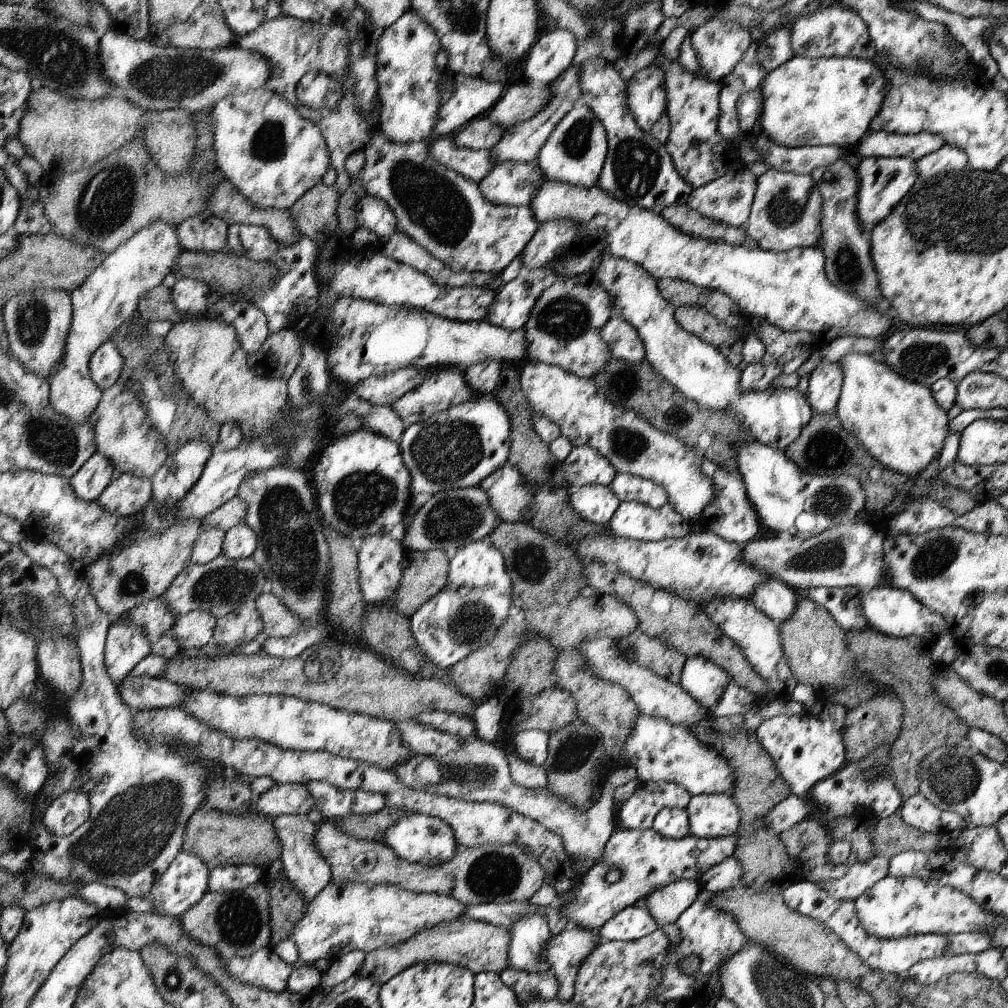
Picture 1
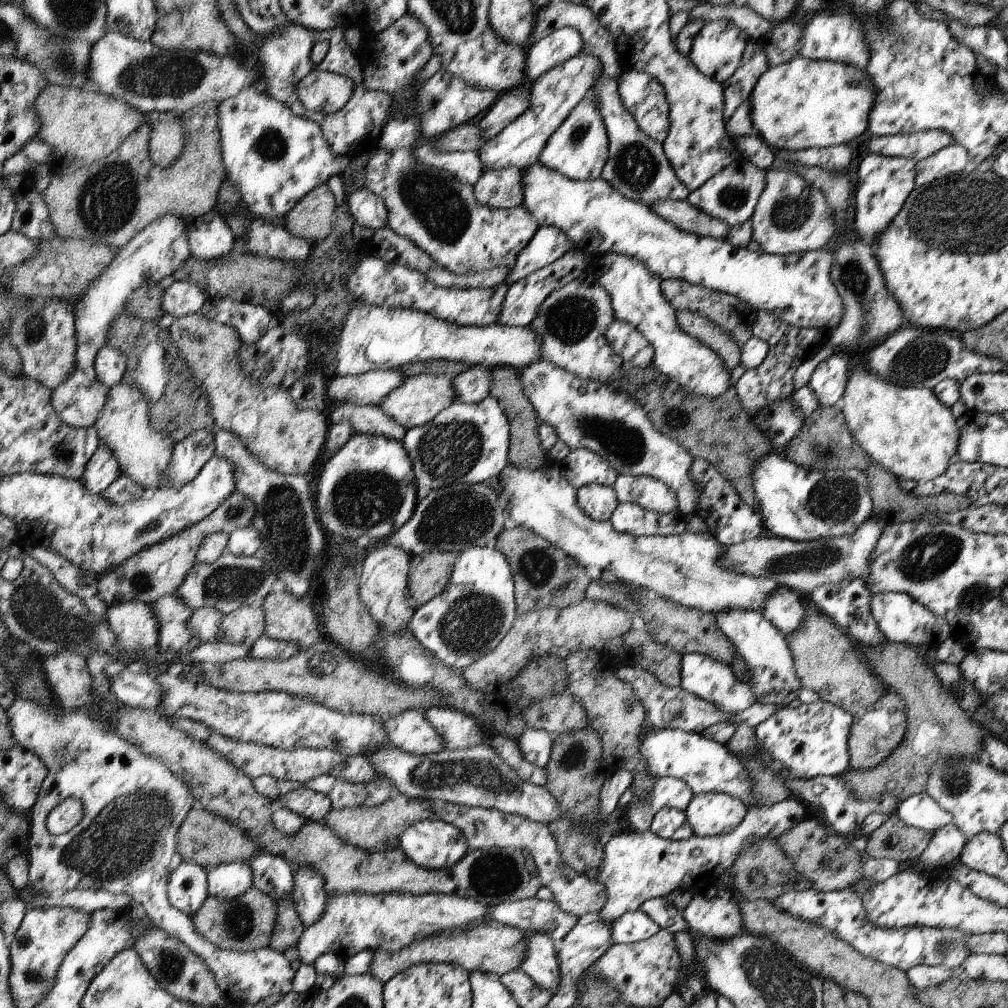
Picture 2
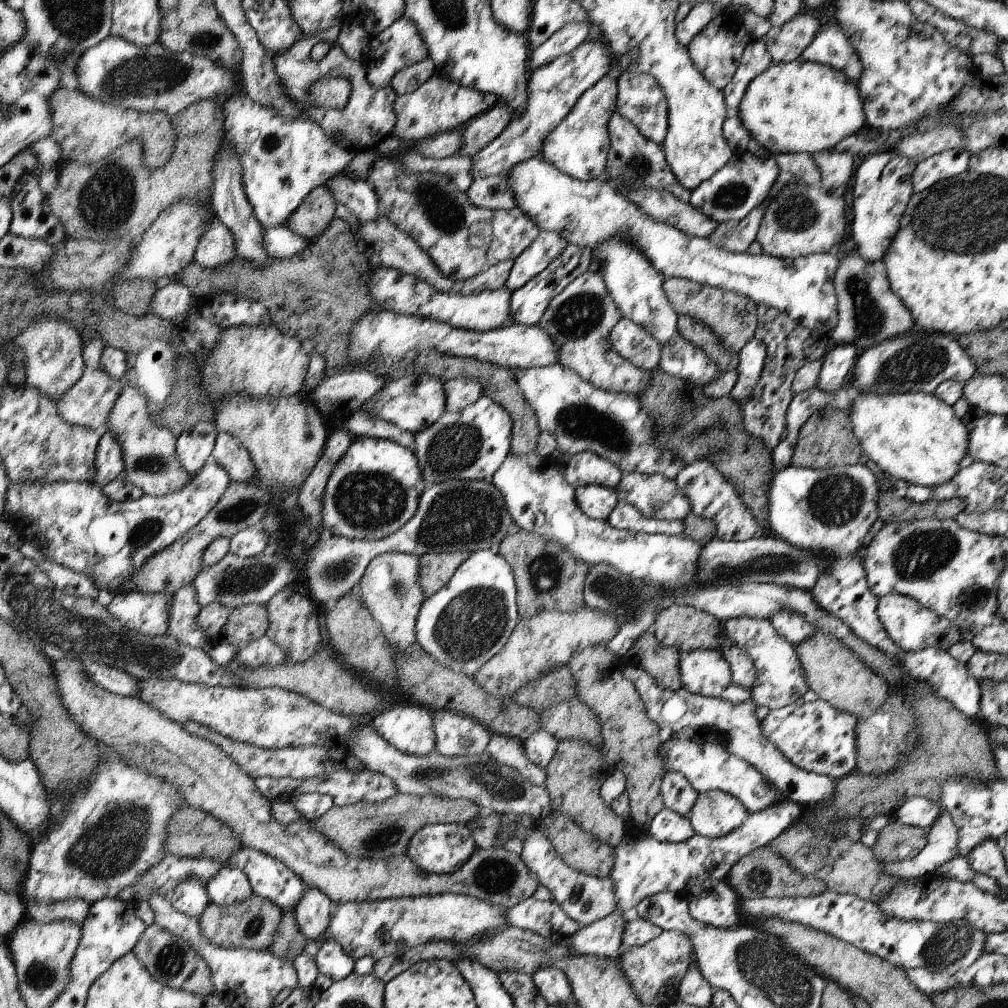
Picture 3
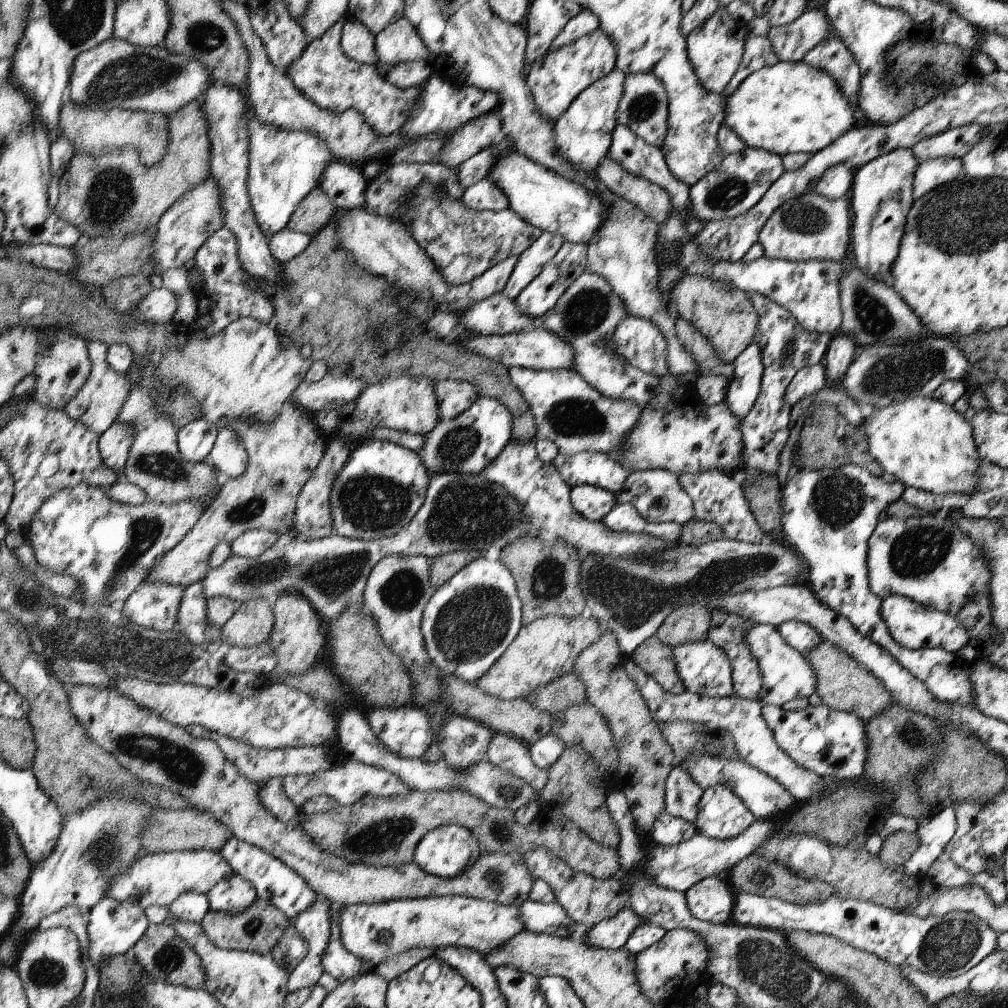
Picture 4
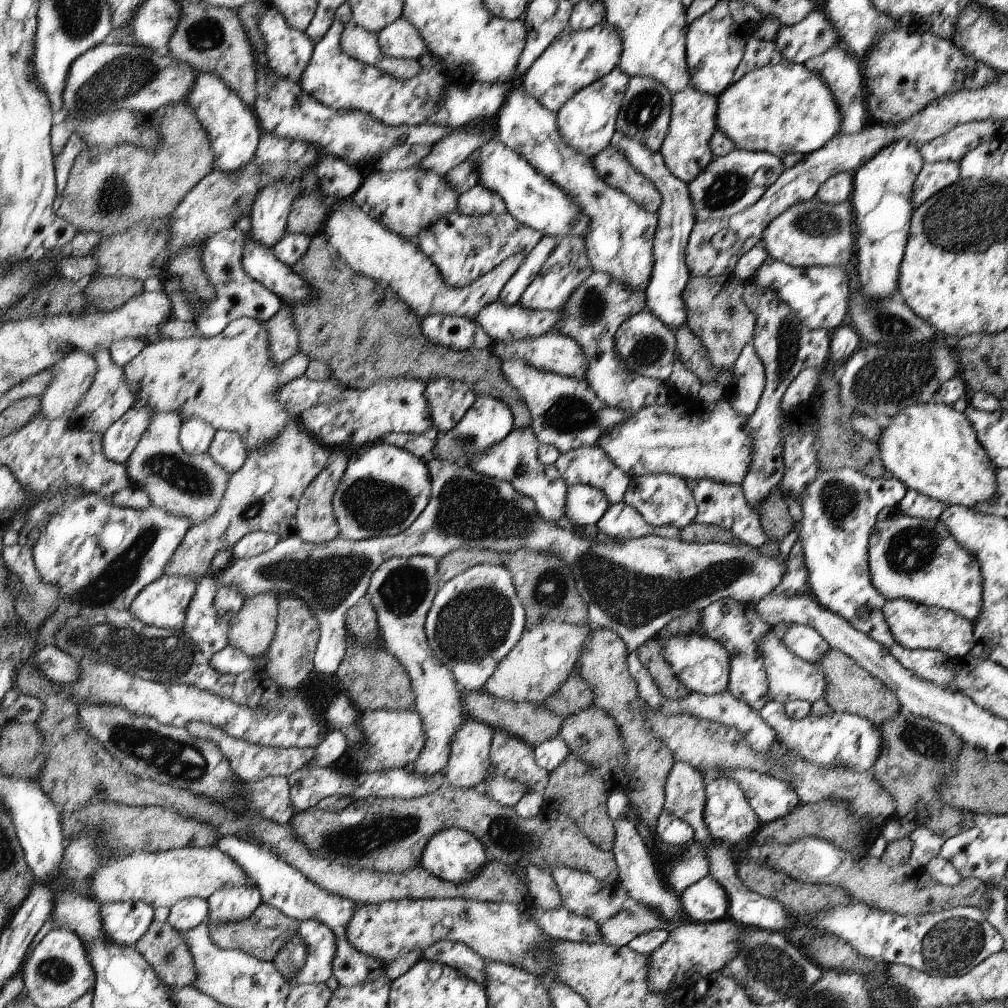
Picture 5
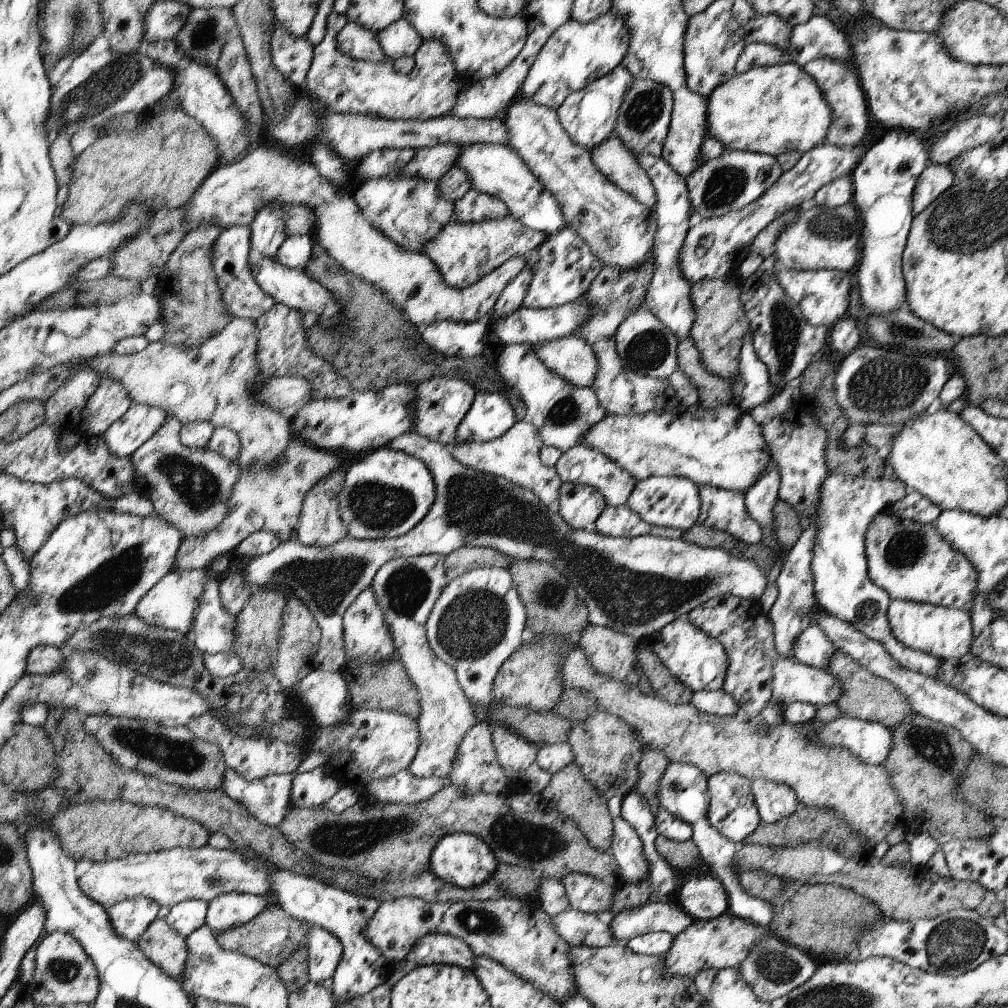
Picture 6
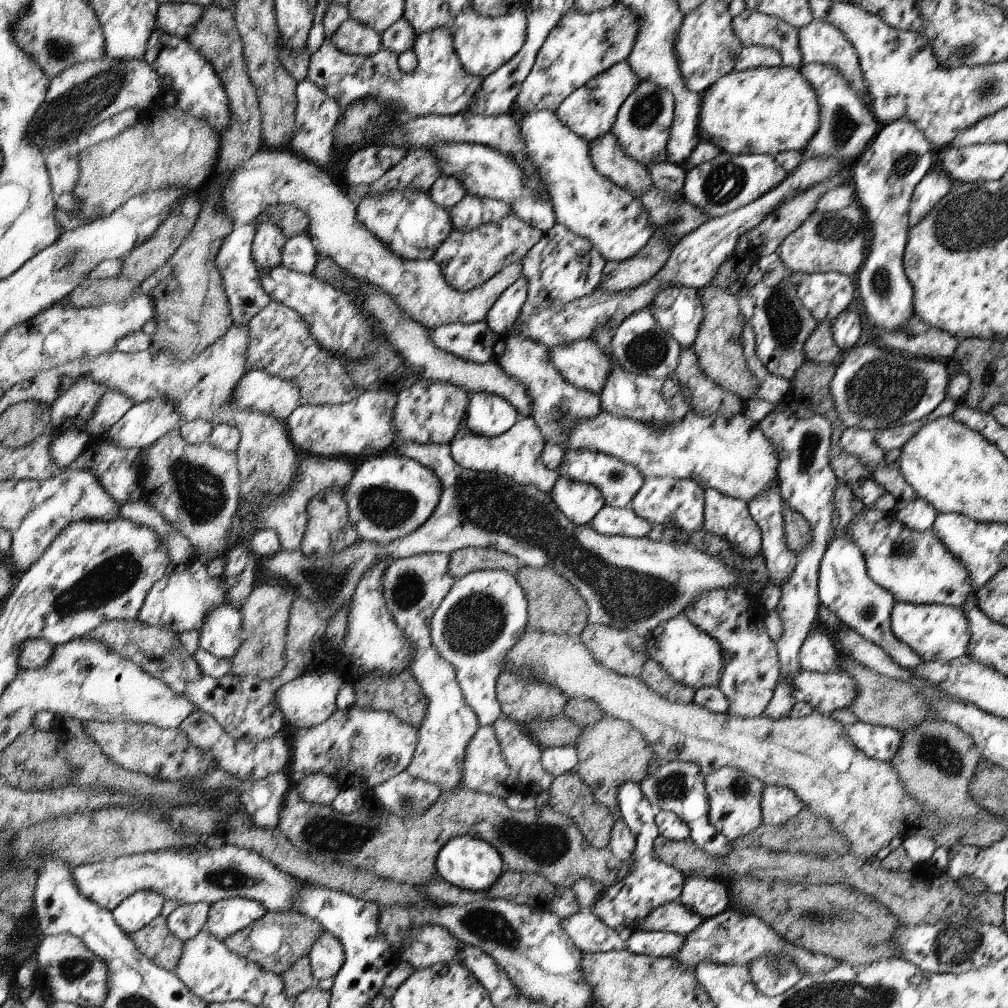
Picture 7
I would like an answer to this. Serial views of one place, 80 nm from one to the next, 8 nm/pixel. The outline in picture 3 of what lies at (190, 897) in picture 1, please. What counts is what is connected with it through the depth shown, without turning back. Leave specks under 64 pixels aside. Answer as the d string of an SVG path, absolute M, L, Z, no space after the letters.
M188 878L175 889L170 897L175 910L193 918L199 918L208 906L210 900L207 896L207 884L198 878Z

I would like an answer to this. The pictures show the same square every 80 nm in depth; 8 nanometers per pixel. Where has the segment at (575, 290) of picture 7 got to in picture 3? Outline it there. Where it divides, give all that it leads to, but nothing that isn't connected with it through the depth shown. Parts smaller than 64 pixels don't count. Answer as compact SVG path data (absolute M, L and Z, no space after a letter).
M567 244L567 248L559 255L559 258L556 258L556 261L553 261L543 273L532 278L527 285L520 286L519 290L511 292L511 314L514 325L537 325L551 302L559 297L571 282L588 271L591 256L590 248L582 250L578 246Z

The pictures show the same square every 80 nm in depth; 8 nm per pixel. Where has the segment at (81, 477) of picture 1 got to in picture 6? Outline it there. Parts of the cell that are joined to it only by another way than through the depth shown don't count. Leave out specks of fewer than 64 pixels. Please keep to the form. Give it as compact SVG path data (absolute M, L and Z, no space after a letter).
M132 404L131 409L103 435L108 450L118 458L131 456L166 420L162 408Z

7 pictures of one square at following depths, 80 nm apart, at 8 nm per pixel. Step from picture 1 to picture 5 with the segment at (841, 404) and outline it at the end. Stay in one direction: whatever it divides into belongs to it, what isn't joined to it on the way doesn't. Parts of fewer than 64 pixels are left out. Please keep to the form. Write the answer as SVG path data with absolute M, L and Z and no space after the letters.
M918 401L918 404L913 403L908 408L901 408L896 416L892 416L892 419L884 420L882 422L882 434L878 438L878 454L884 464L886 471L890 471L897 480L900 480L906 488L913 491L913 493L921 493L922 495L928 496L929 498L938 500L948 506L959 505L966 506L966 508L974 509L974 506L980 505L980 502L988 502L994 494L996 494L996 470L997 467L990 462L988 454L986 454L983 448L980 446L980 442L977 440L977 433L974 431L972 424L968 421L968 418L963 413L956 411L952 405L939 404L933 401L929 401L927 404L923 404Z

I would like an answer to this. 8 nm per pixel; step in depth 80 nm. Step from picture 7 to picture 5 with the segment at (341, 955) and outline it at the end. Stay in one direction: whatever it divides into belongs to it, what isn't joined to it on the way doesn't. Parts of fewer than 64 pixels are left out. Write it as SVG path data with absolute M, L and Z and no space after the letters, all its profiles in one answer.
M312 918L299 922L299 936L307 947L306 963L296 974L296 986L325 983L334 974L338 940L324 922Z

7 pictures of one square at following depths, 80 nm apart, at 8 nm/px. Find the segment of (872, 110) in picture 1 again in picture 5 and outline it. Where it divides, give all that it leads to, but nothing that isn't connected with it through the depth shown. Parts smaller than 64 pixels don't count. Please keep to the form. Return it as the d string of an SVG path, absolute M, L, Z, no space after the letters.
M781 61L777 65L752 70L738 82L733 82L718 96L717 131L724 132L735 143L736 149L768 152L780 158L790 153L811 154L839 134L840 124L842 124L842 112L832 96L832 90L828 88L828 82L824 82L820 74L808 71L808 68L801 63Z

